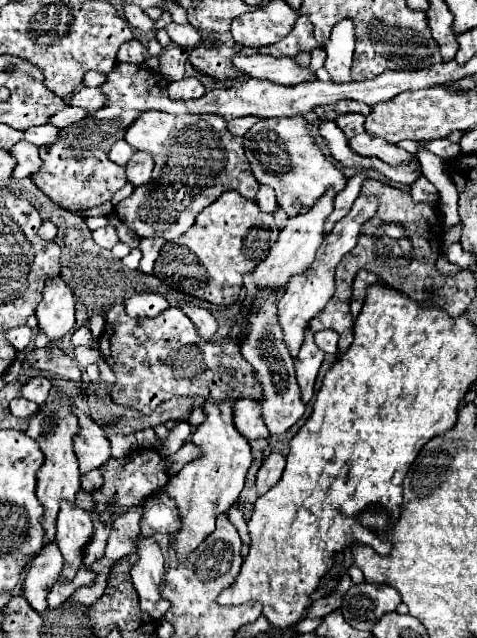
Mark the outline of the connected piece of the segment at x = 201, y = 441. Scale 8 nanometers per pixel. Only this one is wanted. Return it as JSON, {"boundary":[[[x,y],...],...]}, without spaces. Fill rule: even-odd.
{"boundary":[[[233,399],[227,401],[205,401],[207,419],[193,433],[193,443],[203,451],[203,457],[187,463],[169,483],[165,485],[165,493],[177,503],[181,515],[181,531],[173,535],[173,547],[177,551],[177,559],[185,559],[191,551],[199,547],[199,543],[215,531],[217,515],[229,511],[233,503],[237,503],[239,493],[245,483],[245,475],[253,463],[251,447],[243,435],[237,435],[233,425]]]}

